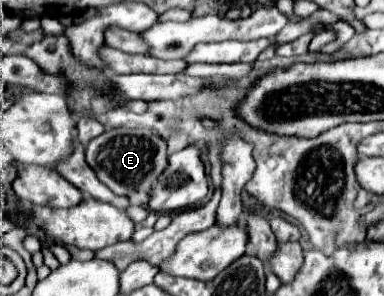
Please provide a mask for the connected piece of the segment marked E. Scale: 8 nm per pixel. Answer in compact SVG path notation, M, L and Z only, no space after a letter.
M108 129L88 143L86 163L96 171L98 179L108 185L116 195L128 195L132 189L148 193L168 165L166 141L158 137L152 129Z

